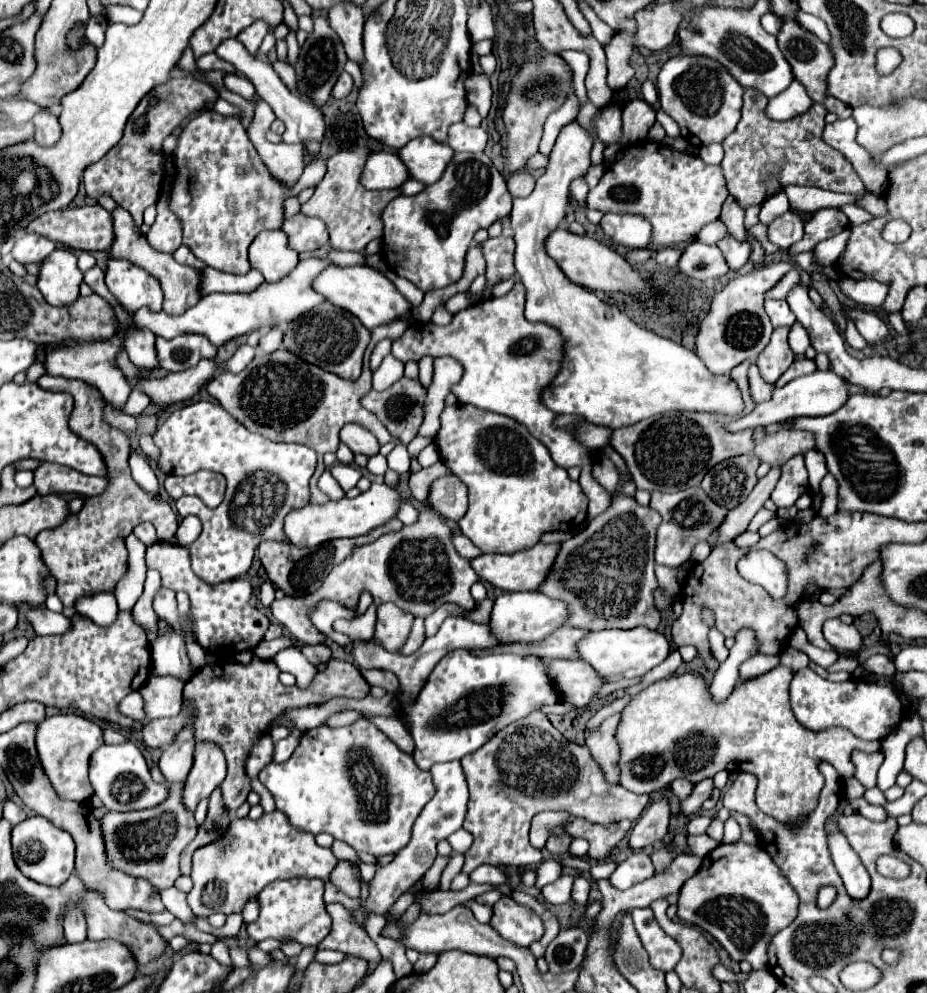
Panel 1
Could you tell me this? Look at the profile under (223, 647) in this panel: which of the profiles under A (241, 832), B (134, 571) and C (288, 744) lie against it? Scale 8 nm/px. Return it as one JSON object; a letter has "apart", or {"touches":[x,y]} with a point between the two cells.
{"A":"apart","B":{"touches":[145,559]},"C":"apart"}

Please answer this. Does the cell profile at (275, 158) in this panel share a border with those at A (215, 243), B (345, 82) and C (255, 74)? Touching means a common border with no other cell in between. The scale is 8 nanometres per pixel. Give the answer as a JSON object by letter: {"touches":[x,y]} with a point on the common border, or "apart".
{"A":{"touches":[264,162]},"B":"apart","C":{"touches":[293,144]}}

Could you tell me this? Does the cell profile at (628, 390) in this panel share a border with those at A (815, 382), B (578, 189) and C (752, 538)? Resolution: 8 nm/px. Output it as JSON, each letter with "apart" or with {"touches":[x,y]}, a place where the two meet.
{"A":{"touches":[738,415]},"B":{"touches":[572,182]},"C":"apart"}

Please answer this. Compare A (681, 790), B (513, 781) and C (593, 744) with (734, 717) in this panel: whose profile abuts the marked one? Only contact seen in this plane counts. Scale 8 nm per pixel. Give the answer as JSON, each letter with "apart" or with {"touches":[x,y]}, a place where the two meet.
{"A":{"touches":[683,777]},"B":{"touches":[632,791]},"C":{"touches":[617,748]}}

